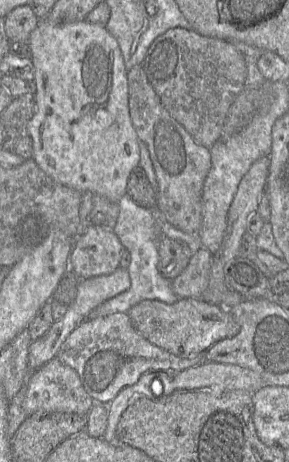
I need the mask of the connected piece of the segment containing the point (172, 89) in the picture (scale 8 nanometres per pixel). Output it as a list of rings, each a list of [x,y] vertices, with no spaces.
[[[173,28],[152,42],[142,67],[168,113],[197,143],[210,149],[222,135],[229,108],[245,89],[245,57],[230,41]]]

